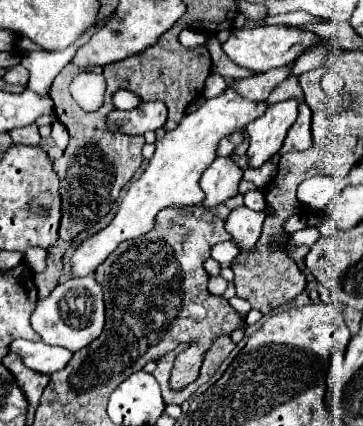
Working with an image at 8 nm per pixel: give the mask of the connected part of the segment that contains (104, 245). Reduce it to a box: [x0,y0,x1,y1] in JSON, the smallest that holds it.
[70,88,266,278]

